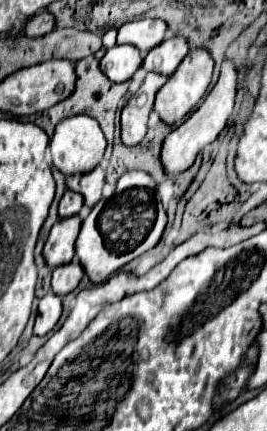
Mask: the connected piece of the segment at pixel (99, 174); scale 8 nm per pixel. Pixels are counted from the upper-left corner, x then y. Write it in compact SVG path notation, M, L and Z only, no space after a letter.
M99 165L91 171L87 171L87 175L69 175L65 179L65 185L67 185L67 189L81 193L85 199L85 207L91 209L101 199L103 181L105 181L105 171Z

